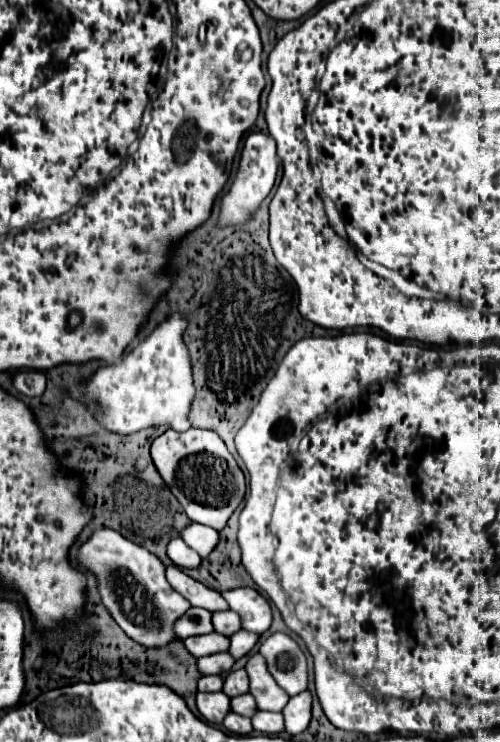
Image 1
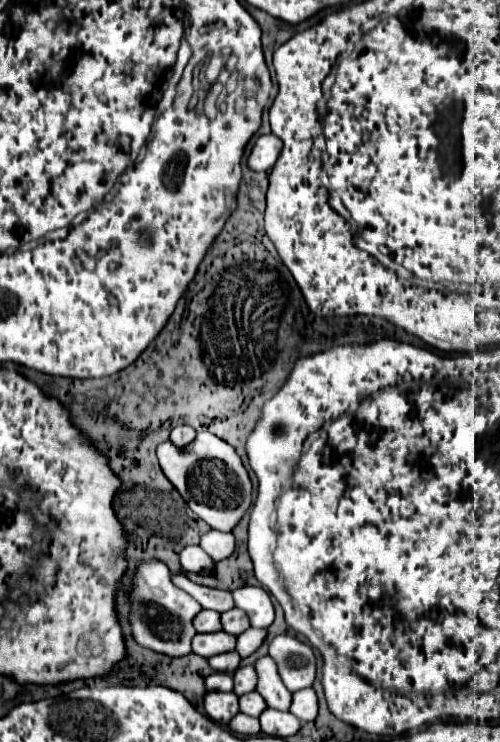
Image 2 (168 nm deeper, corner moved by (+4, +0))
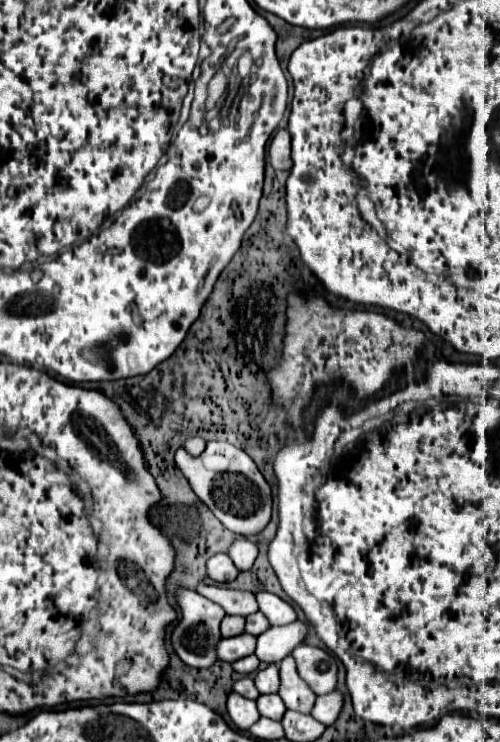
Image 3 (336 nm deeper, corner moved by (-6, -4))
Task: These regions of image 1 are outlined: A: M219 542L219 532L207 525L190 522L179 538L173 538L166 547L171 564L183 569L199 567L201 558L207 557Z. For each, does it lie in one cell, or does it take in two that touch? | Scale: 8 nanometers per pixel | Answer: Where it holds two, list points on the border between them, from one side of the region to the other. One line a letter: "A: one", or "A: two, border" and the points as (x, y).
A: two, border (179, 538), (190, 546), (201, 557)

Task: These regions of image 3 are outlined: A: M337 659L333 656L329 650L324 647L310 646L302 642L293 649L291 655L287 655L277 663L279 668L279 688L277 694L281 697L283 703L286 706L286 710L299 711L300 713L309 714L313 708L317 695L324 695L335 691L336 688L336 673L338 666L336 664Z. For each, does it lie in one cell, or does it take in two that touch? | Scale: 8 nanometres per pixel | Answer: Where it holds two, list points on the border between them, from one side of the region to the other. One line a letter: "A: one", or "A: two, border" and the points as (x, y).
A: two, border (291, 655), (297, 674), (316, 696)

